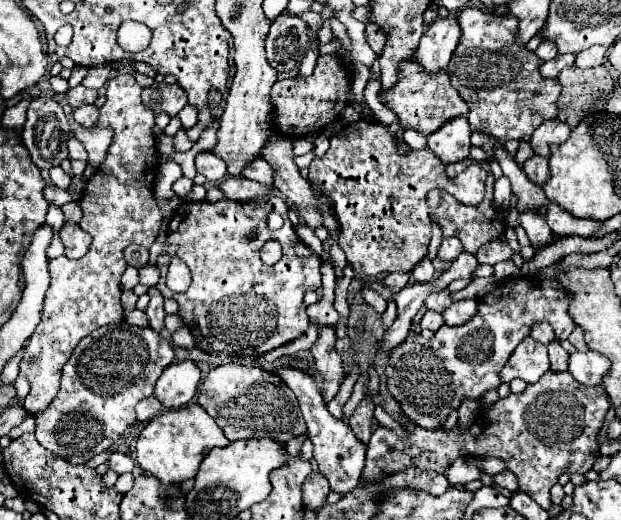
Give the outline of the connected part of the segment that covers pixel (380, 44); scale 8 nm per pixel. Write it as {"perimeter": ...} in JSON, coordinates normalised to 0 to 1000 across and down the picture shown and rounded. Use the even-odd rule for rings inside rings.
{"perimeter":[[[593,40],[589,44],[589,75],[593,75],[596,90],[612,106],[618,94],[618,83],[622,83],[622,60],[615,60],[605,44]]]}

